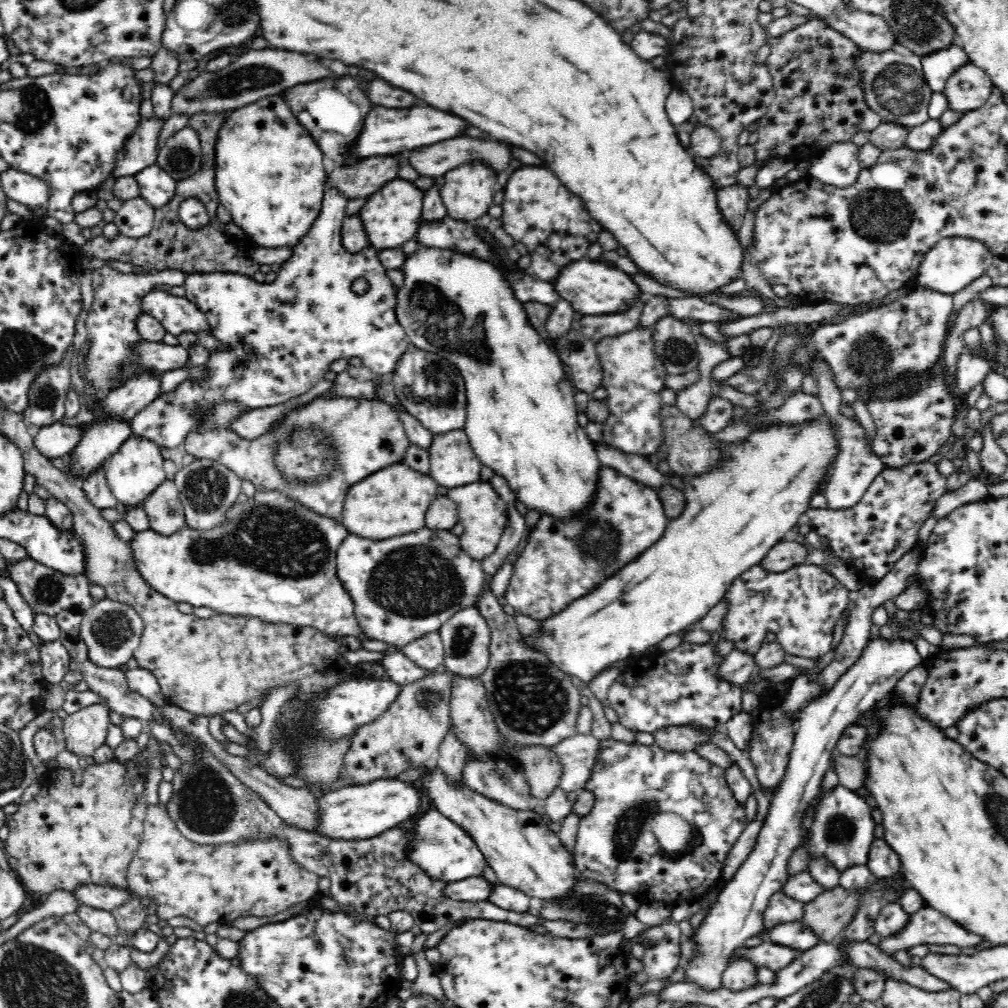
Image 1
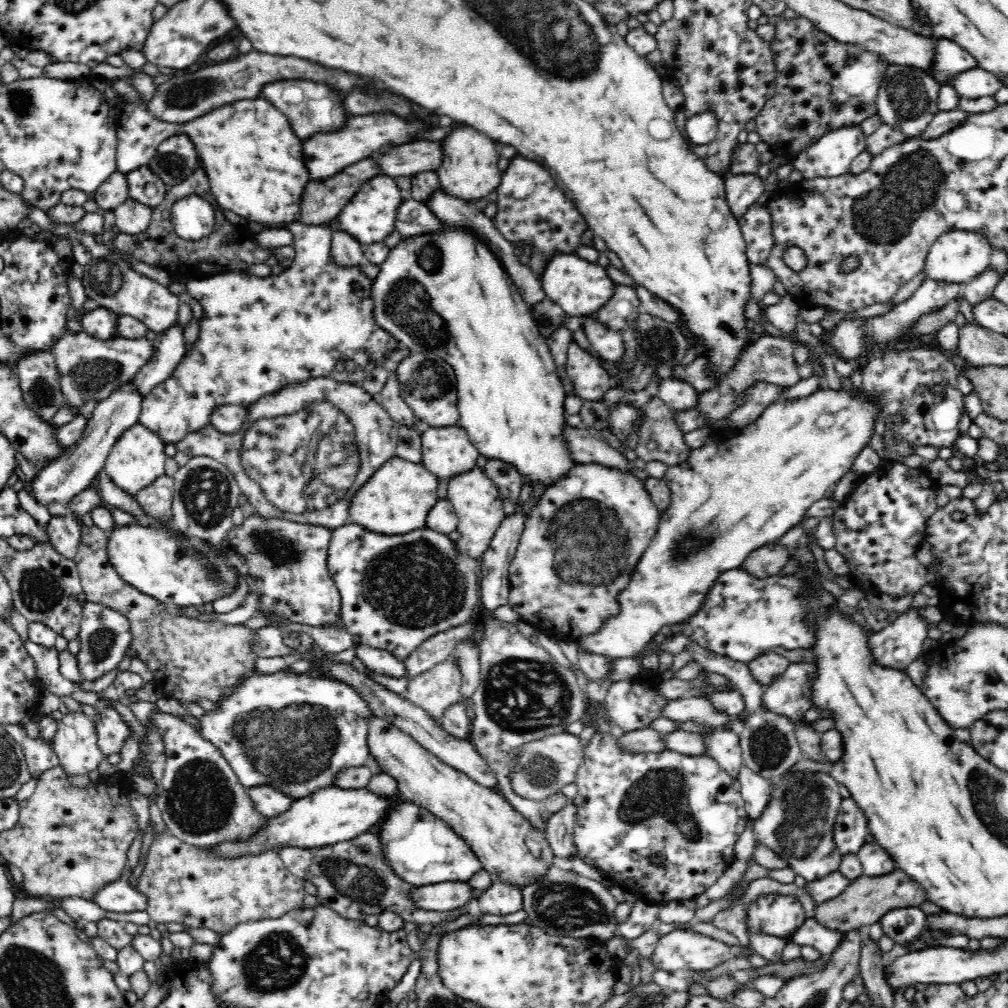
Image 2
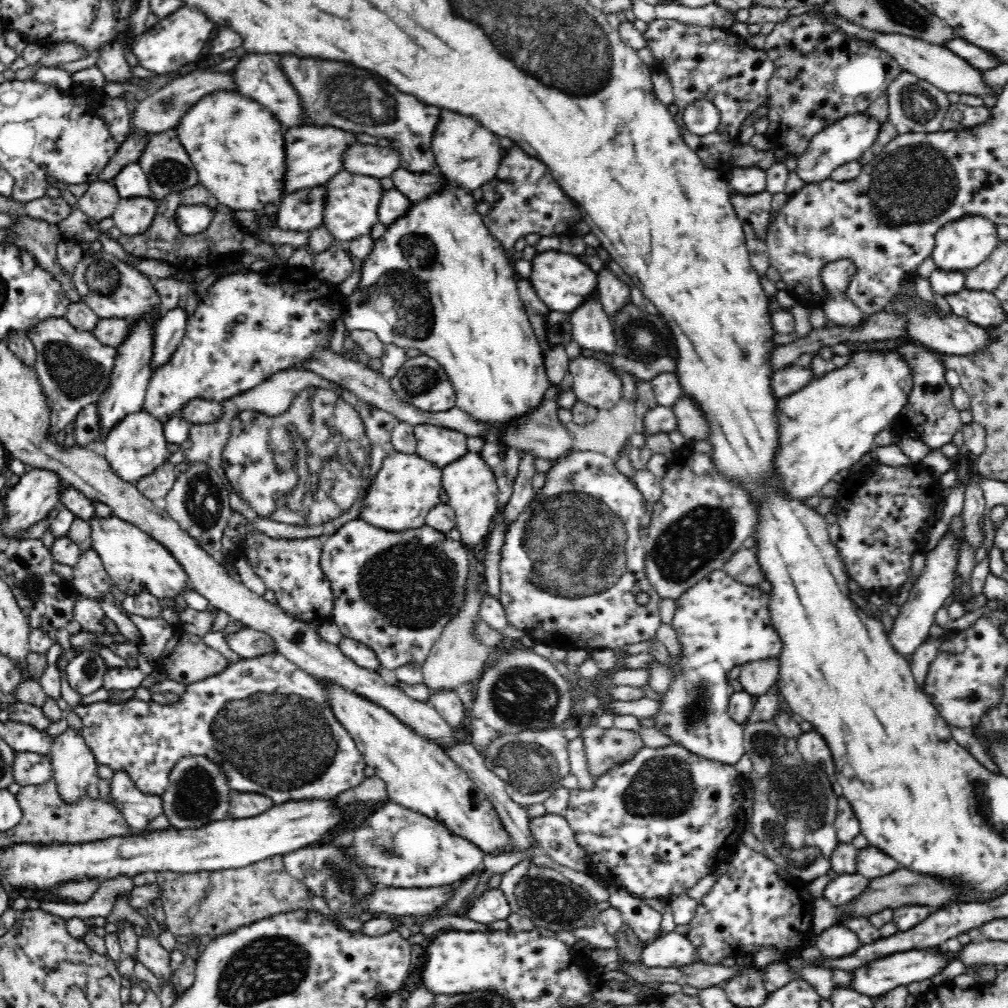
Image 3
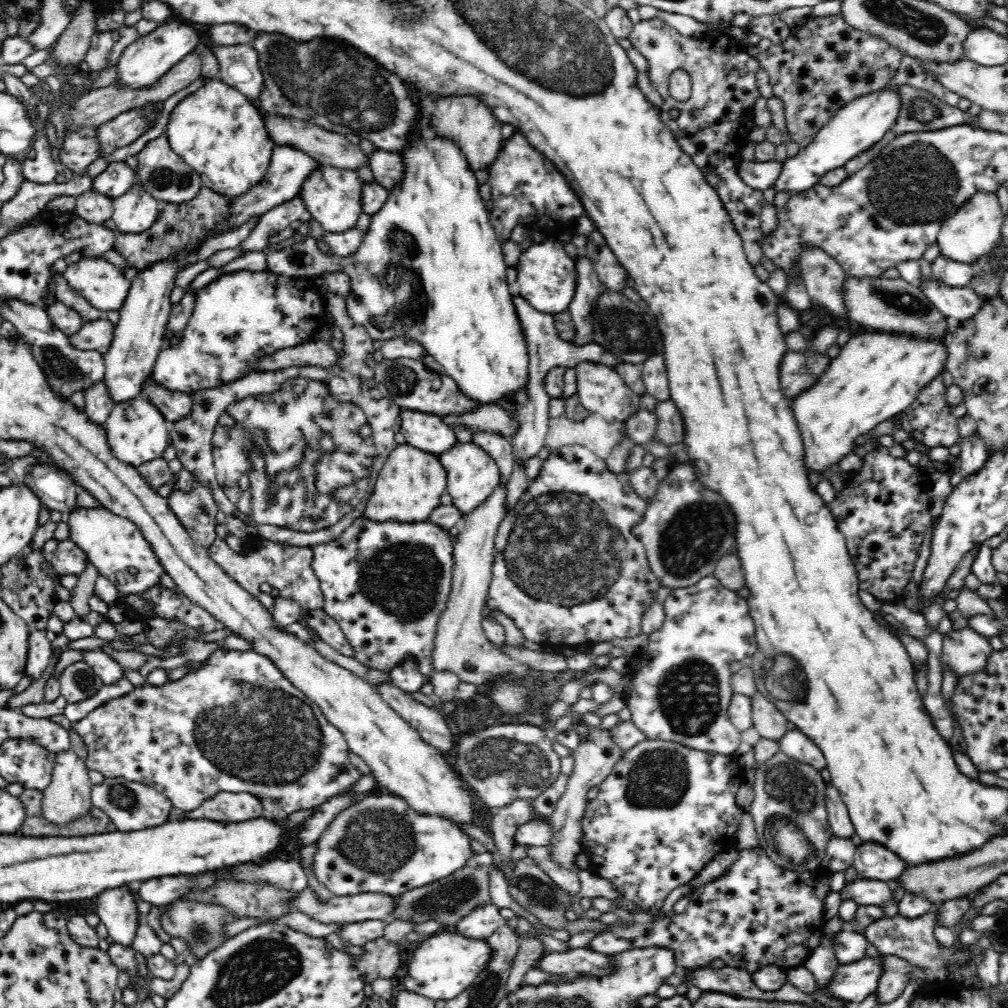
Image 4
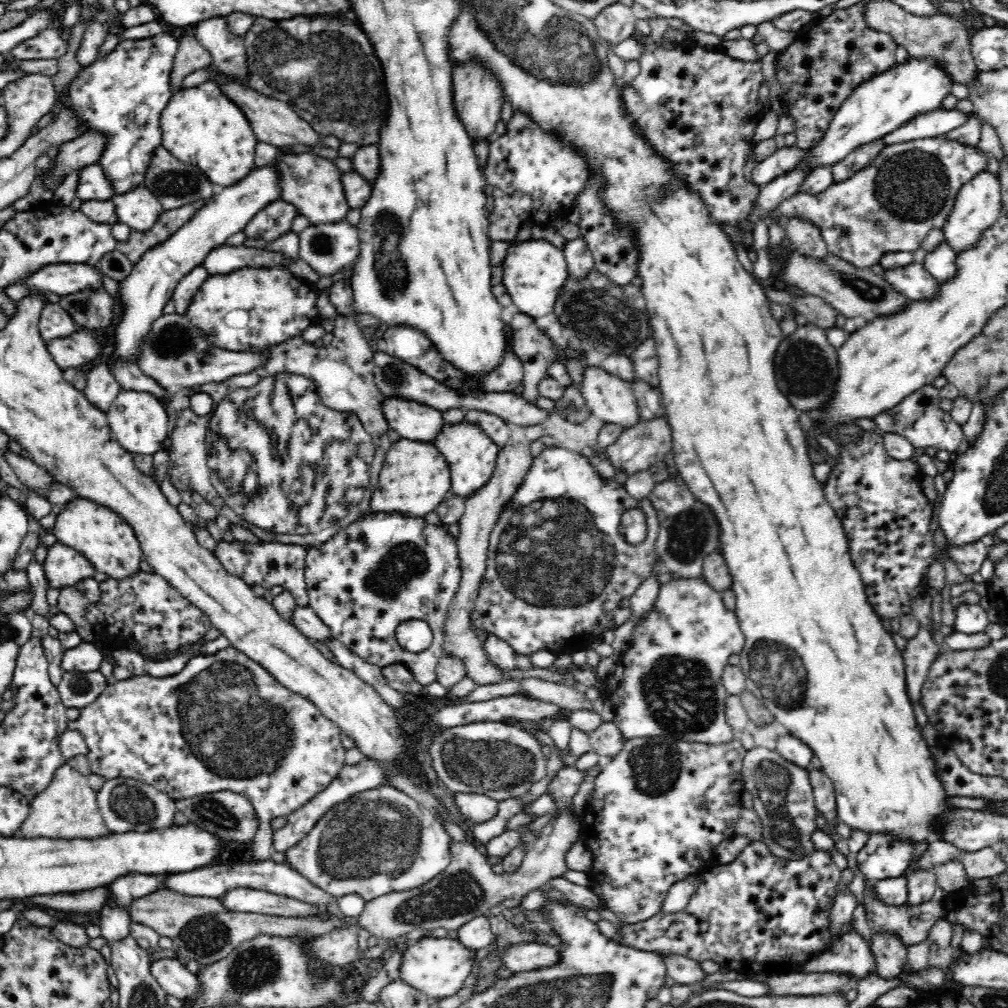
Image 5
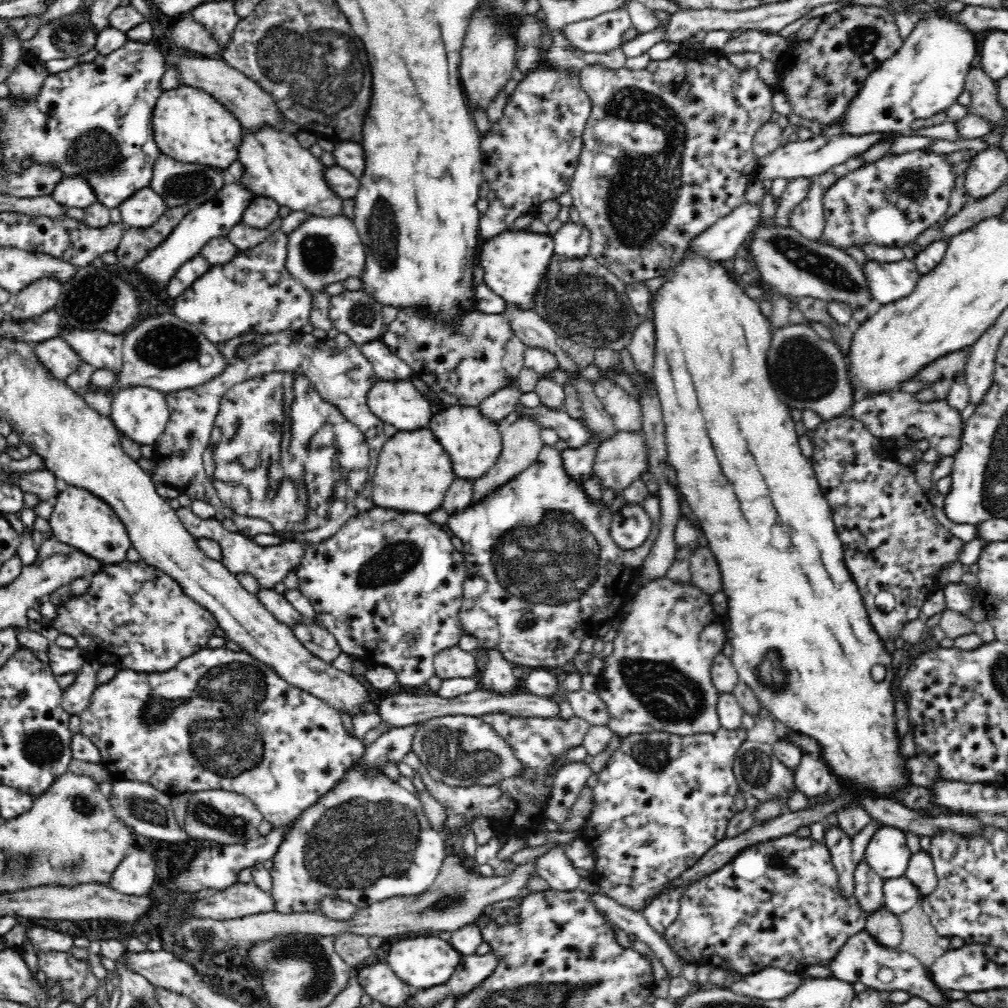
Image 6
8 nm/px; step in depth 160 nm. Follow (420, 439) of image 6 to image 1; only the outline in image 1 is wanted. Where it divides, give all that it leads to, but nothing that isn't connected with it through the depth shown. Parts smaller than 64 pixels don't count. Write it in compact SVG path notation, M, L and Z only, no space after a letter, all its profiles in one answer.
M396 462L374 472L348 490L342 522L348 532L372 540L386 540L398 534L420 530L424 526L426 510L436 496L438 485L429 474L420 473L405 462Z

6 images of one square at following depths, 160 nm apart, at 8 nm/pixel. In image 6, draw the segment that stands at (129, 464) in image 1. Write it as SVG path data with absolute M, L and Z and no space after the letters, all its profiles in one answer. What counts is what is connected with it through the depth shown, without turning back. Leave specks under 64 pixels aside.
M134 386L118 391L112 399L110 419L119 432L123 432L138 444L154 444L164 432L170 418L170 409L165 394L146 386Z

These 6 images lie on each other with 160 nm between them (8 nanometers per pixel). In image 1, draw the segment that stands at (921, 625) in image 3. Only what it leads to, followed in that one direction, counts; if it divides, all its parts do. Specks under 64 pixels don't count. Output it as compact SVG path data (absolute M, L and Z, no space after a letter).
M872 638L868 640L860 659L834 686L823 697L810 701L798 712L790 760L782 782L771 796L769 811L763 819L755 847L736 874L722 886L708 915L692 934L699 944L699 955L687 964L686 981L695 982L706 990L722 988L720 978L729 965L728 956L734 948L743 946L748 938L754 936L760 936L762 942L769 940L762 914L770 896L782 891L784 883L791 877L786 871L788 858L800 844L804 810L820 792L820 782L830 768L830 752L836 749L836 740L858 716L868 712L876 700L882 700L893 690L906 672L923 662L912 640Z

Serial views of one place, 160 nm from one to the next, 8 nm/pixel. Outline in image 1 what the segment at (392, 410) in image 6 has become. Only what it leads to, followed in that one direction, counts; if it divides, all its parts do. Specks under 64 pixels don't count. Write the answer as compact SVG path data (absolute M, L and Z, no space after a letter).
M462 428L444 434L433 434L429 452L428 474L446 488L478 482L482 463L470 446Z

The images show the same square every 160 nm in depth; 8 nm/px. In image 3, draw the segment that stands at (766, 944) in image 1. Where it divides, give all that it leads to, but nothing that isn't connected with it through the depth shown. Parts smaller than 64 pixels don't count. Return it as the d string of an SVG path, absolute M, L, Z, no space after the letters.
M676 931L664 932L660 938L641 949L640 962L659 969L694 963L694 945Z

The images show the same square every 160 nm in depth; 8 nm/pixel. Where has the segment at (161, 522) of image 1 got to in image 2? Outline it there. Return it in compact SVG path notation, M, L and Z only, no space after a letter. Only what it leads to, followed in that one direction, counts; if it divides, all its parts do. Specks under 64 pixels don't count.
M160 474L154 482L144 486L136 492L135 497L146 514L159 518L159 520L170 520L172 518L172 498L175 490L174 477Z

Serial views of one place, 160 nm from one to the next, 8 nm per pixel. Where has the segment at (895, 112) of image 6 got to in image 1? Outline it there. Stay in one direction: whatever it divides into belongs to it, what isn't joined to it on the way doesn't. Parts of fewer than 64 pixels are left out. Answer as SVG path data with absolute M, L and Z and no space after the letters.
M853 140L833 143L808 161L807 178L824 185L834 185L838 189L854 185L862 170L858 162L859 150Z

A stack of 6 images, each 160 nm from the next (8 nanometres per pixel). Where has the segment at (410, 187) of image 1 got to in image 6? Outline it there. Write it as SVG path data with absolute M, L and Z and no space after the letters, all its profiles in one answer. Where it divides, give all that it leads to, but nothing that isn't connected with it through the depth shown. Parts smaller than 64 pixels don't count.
M270 125L252 132L243 128L238 161L244 168L239 186L254 196L266 196L280 206L304 210L308 215L331 217L342 214L342 201L323 180L325 167L320 159L300 146L296 136L284 133Z

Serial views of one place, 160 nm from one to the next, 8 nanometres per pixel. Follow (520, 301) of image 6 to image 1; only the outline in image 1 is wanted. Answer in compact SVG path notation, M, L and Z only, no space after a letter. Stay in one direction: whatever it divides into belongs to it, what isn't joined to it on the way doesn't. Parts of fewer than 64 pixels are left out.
M587 257L574 260L574 262L566 264L564 268L560 268L558 276L552 281L552 287L556 289L559 299L570 303L570 307L574 309L574 312L578 312L582 316L622 312L628 308L628 304L634 298L638 298L641 294L638 286L626 272L598 260L589 260Z

